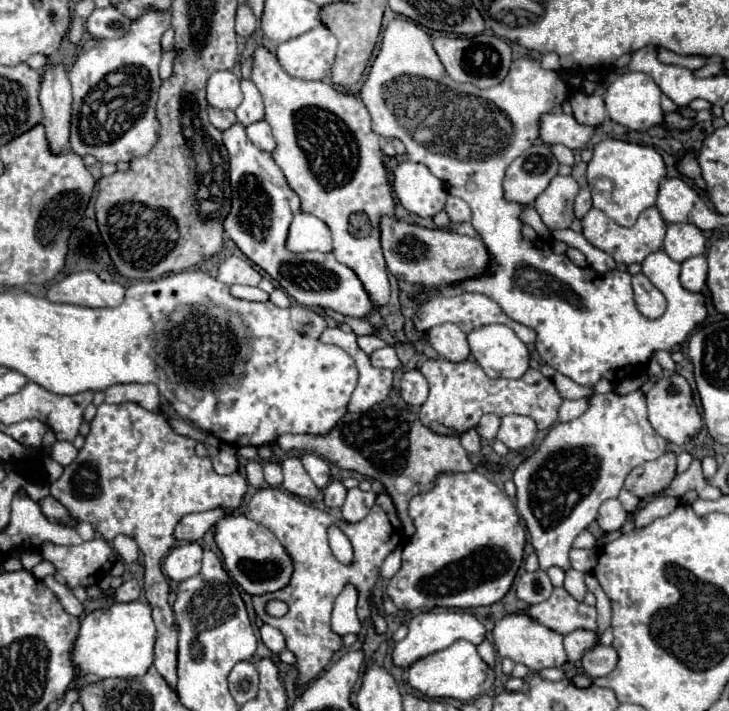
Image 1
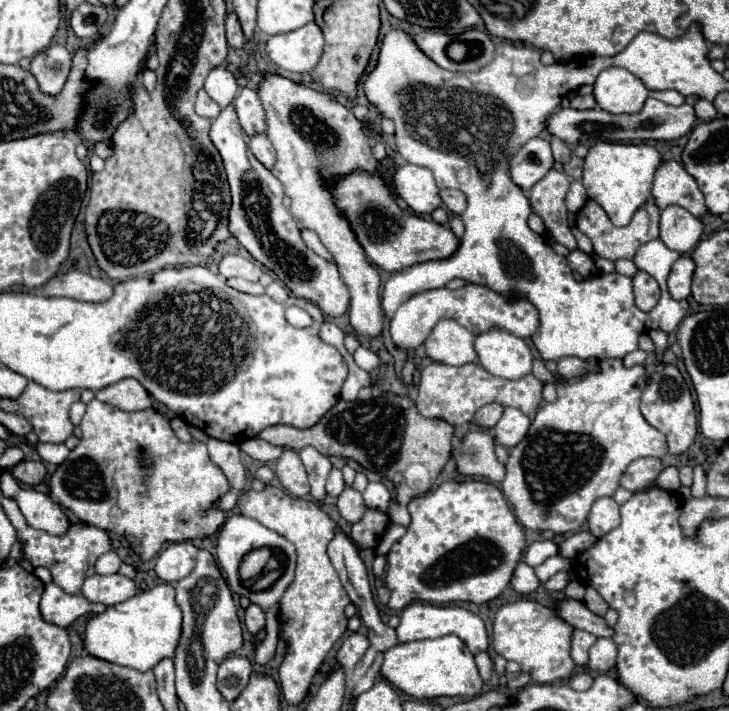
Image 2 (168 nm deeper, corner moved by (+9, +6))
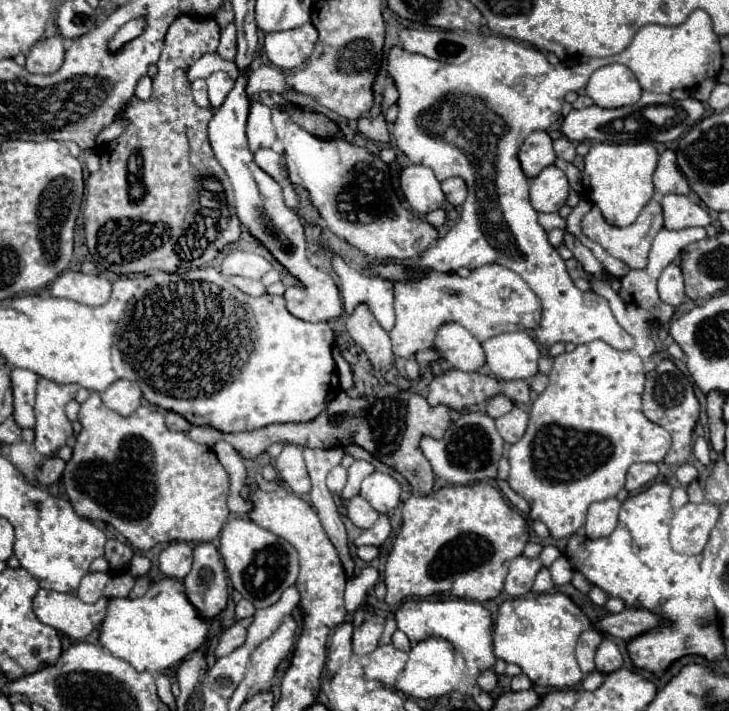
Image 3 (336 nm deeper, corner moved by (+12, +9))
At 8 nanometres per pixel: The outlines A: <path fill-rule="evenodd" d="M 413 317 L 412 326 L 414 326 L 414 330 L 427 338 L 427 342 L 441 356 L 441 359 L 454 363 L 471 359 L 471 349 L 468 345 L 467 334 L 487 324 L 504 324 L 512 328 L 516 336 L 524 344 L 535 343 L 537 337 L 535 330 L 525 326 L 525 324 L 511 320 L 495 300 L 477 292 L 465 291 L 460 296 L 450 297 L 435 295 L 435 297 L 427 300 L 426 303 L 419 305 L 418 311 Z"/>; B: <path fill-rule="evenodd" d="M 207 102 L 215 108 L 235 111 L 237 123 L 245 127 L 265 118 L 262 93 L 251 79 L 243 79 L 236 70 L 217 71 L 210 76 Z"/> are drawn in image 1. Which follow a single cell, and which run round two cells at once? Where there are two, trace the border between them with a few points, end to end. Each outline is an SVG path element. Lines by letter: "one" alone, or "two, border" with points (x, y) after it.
A: two, border (425, 335), (432, 327), (445, 322), (455, 323), (466, 335)
B: two, border (242, 78), (240, 81), (242, 98), (235, 111)

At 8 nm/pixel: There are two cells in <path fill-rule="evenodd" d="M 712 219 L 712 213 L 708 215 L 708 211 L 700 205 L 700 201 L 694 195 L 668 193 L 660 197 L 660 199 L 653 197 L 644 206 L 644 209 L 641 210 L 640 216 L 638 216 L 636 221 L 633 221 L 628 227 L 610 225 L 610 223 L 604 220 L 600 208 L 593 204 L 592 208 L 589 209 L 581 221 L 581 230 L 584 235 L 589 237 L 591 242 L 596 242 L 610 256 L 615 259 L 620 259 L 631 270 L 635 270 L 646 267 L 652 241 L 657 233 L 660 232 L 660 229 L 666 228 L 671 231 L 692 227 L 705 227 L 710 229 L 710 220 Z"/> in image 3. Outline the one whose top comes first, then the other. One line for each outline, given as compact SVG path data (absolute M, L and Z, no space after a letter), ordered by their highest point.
M668 193L660 197L664 228L671 231L692 227L705 227L710 229L712 213L708 211L694 195Z
M653 197L649 203L641 210L640 216L633 221L628 227L616 227L604 220L604 216L597 205L592 205L588 213L584 215L581 221L581 230L584 235L589 237L591 242L596 242L604 248L610 256L620 259L626 263L631 270L643 269L646 267L649 257L649 251L652 241L660 229L664 228L663 212L660 199Z

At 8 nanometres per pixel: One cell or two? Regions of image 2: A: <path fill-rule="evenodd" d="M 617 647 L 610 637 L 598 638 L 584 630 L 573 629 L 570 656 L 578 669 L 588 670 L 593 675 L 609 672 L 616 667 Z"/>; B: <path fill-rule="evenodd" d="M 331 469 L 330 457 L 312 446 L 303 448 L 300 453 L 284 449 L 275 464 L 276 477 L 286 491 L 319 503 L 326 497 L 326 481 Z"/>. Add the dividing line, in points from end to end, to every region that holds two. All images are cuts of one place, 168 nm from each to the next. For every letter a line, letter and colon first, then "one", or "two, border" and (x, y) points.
A: two, border (597, 639), (587, 651), (586, 669)
B: two, border (299, 453), (298, 455), (309, 484), (309, 497)

